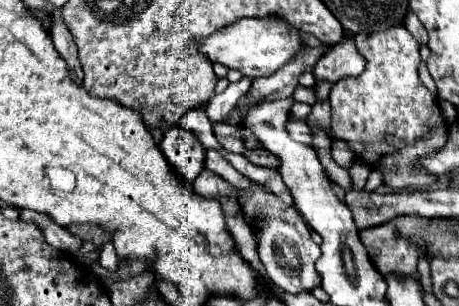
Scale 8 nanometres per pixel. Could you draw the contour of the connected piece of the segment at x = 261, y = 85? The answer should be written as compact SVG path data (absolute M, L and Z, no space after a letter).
M304 47L302 53L294 61L290 61L288 65L284 65L282 69L278 69L278 73L274 73L270 77L254 79L254 83L252 83L252 99L250 101L290 97L294 93L296 85L298 85L298 75L304 69L314 67L314 63L318 61L318 57L322 53L324 53L322 49Z

